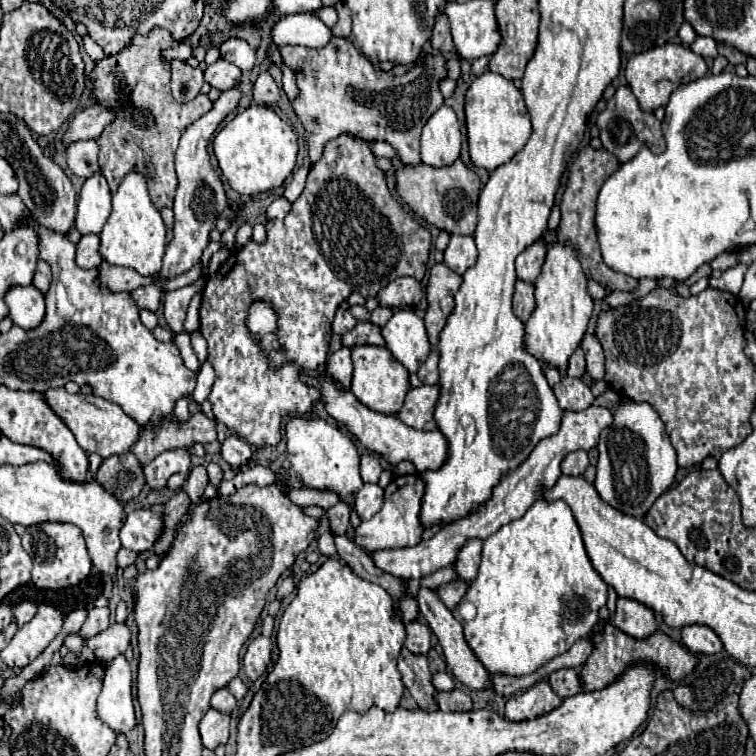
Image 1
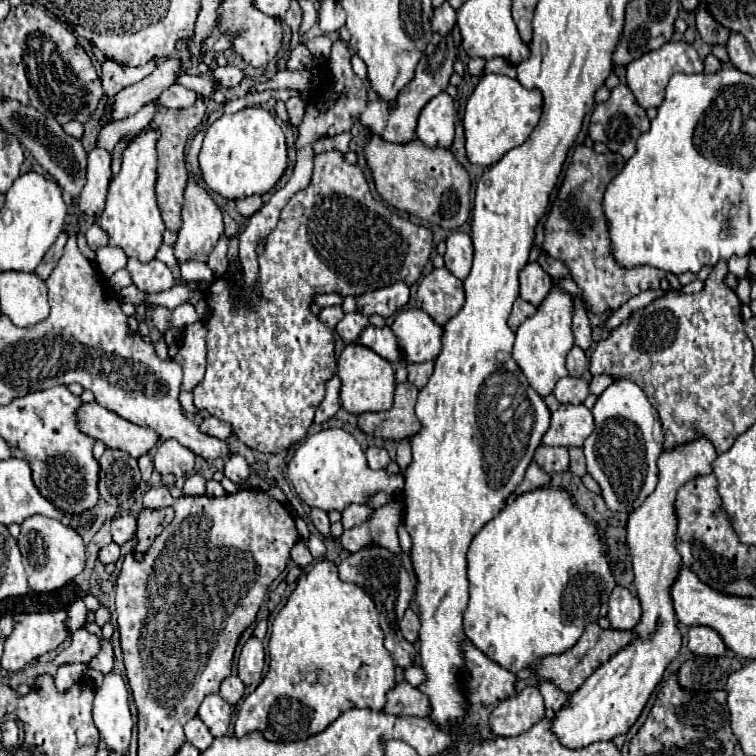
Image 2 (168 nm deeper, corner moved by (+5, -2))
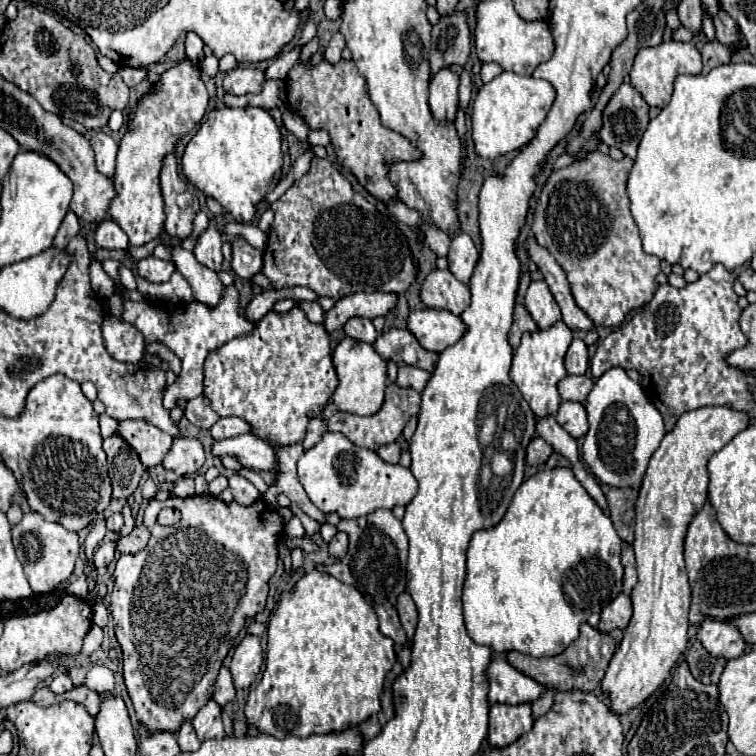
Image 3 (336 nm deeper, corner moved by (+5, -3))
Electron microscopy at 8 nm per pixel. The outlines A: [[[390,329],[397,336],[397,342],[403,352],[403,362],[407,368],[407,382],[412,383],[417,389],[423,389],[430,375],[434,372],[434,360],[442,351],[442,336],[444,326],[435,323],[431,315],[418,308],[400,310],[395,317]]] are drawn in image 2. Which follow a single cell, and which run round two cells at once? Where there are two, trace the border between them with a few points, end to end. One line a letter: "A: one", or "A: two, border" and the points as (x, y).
A: two, border (433, 360), (408, 362), (406, 364)

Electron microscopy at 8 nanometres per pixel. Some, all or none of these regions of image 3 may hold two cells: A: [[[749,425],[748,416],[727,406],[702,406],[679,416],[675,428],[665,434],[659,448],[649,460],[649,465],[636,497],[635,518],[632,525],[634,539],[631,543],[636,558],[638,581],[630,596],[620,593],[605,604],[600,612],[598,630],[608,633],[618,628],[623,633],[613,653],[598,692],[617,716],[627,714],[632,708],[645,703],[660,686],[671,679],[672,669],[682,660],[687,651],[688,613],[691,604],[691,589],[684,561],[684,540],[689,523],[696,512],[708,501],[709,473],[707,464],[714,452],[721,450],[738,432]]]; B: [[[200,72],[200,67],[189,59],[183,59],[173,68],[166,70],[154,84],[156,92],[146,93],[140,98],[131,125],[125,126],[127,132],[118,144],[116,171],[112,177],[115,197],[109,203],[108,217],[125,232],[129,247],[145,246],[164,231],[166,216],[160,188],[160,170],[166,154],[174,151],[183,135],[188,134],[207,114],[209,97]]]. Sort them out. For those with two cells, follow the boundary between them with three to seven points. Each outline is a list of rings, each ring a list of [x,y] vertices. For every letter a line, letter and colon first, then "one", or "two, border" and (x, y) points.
A: two, border (630, 596), (632, 613), (624, 630)
B: one

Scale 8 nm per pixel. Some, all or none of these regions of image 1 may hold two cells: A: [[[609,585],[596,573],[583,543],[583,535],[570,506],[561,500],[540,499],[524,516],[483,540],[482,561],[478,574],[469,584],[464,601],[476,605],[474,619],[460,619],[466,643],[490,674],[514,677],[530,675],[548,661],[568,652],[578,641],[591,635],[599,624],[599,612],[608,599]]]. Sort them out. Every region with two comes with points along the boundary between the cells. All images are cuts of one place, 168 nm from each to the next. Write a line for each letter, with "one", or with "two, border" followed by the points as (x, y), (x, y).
A: one

